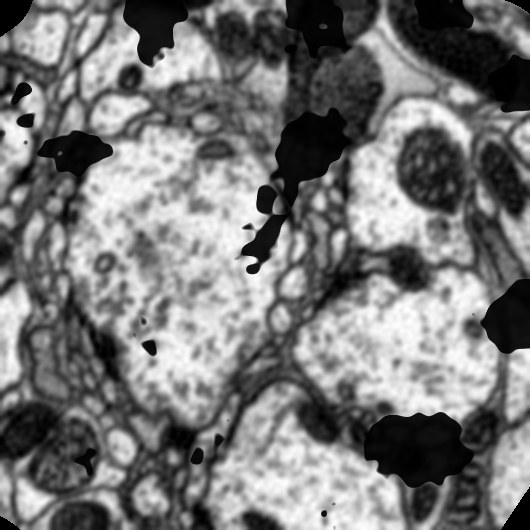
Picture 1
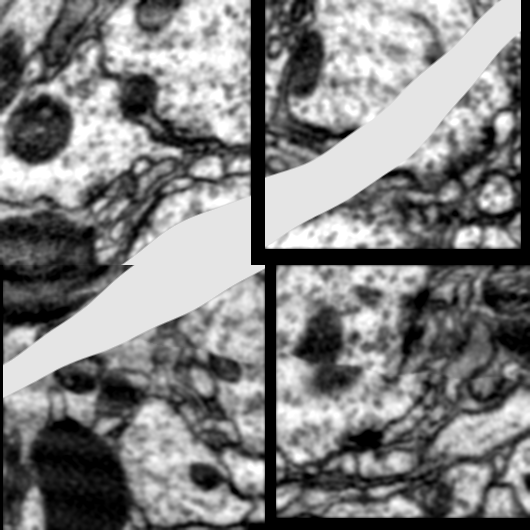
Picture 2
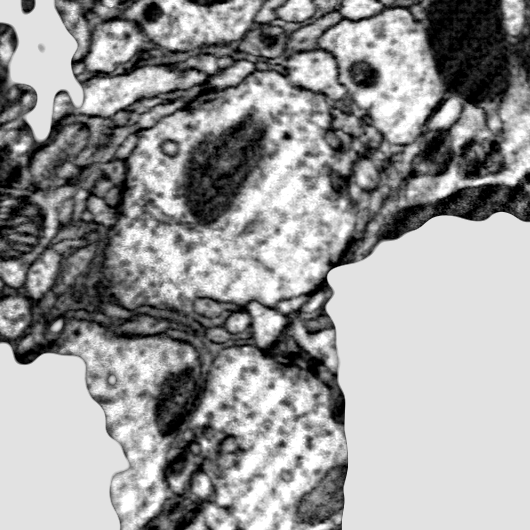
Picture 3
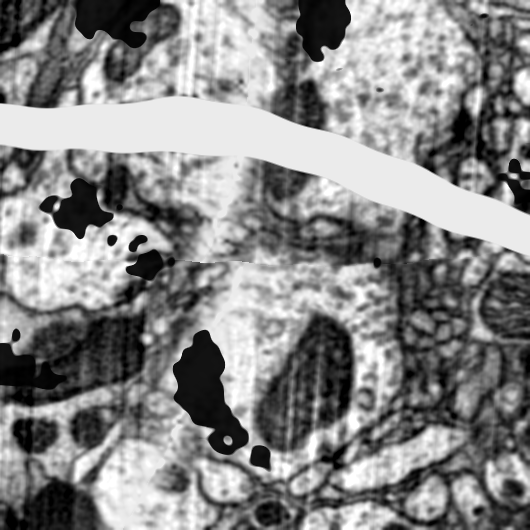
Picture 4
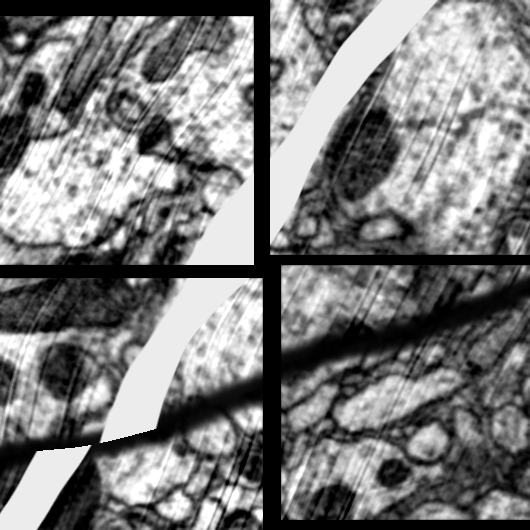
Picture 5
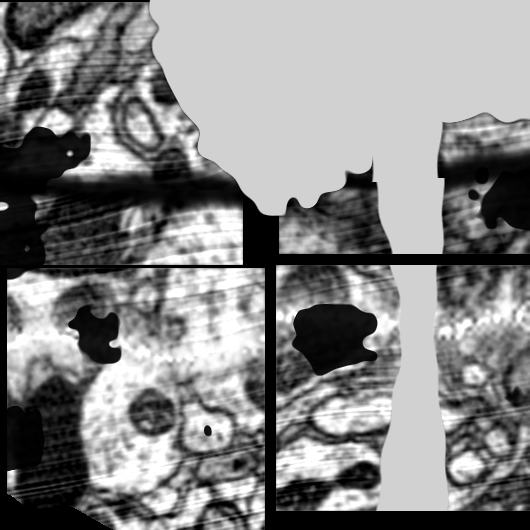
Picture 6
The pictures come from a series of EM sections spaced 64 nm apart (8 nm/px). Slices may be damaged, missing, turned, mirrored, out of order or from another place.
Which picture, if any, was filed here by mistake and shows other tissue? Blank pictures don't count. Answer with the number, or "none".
none

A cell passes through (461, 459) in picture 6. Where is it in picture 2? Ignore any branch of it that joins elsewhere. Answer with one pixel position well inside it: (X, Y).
(457, 494)

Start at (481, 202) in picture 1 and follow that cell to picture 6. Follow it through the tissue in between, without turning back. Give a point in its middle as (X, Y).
(57, 122)

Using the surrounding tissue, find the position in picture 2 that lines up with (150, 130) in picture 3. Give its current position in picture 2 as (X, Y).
(415, 398)

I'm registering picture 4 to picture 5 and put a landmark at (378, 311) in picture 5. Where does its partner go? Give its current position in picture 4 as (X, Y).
(348, 307)

